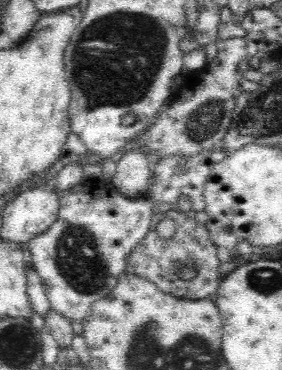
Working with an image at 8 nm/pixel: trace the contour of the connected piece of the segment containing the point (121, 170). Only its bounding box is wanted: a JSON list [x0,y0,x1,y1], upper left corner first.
[111,149,150,198]

